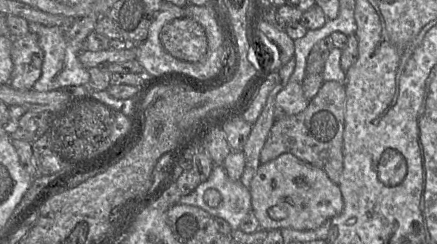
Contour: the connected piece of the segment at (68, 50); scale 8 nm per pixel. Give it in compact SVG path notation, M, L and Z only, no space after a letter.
M29 23L29 29L38 35L44 54L41 76L32 89L43 92L89 83L88 69L78 59L81 46L66 41L65 29L38 23Z

